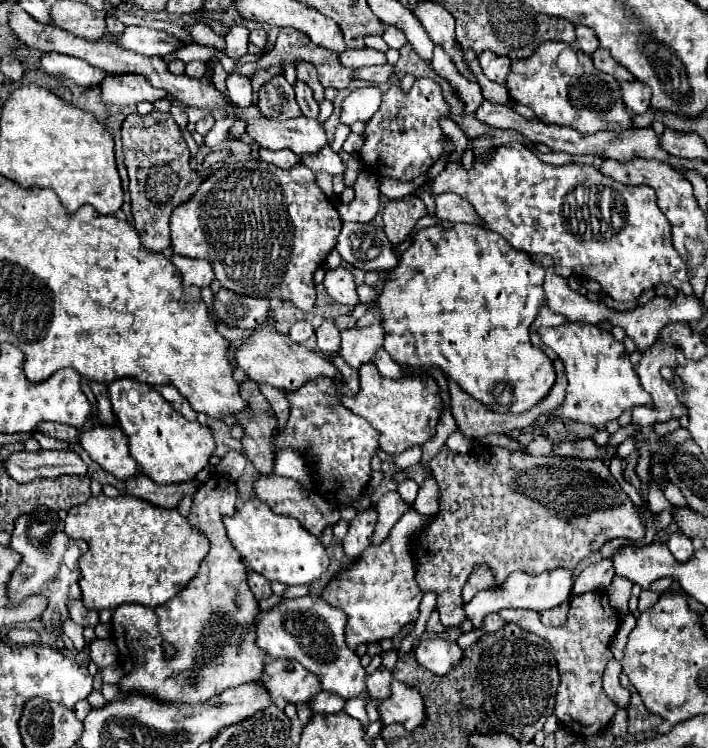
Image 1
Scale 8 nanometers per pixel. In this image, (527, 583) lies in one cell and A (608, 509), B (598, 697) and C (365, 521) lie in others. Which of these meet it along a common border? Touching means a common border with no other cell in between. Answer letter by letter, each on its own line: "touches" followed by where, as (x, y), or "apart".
A: touches (534, 574)
B: touches (519, 608)
C: apart

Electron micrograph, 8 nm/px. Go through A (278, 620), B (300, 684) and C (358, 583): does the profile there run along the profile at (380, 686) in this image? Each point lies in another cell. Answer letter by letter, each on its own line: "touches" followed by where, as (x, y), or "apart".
A: touches (369, 690)
B: apart
C: apart

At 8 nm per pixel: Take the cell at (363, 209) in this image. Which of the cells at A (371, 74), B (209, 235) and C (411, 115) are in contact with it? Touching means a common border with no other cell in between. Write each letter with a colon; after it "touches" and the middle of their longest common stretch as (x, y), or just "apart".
A: apart
B: touches (338, 212)
C: touches (370, 171)

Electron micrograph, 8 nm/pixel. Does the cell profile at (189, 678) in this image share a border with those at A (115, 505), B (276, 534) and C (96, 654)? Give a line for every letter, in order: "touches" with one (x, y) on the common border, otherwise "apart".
A: touches (186, 583)
B: touches (230, 541)
C: touches (115, 647)

